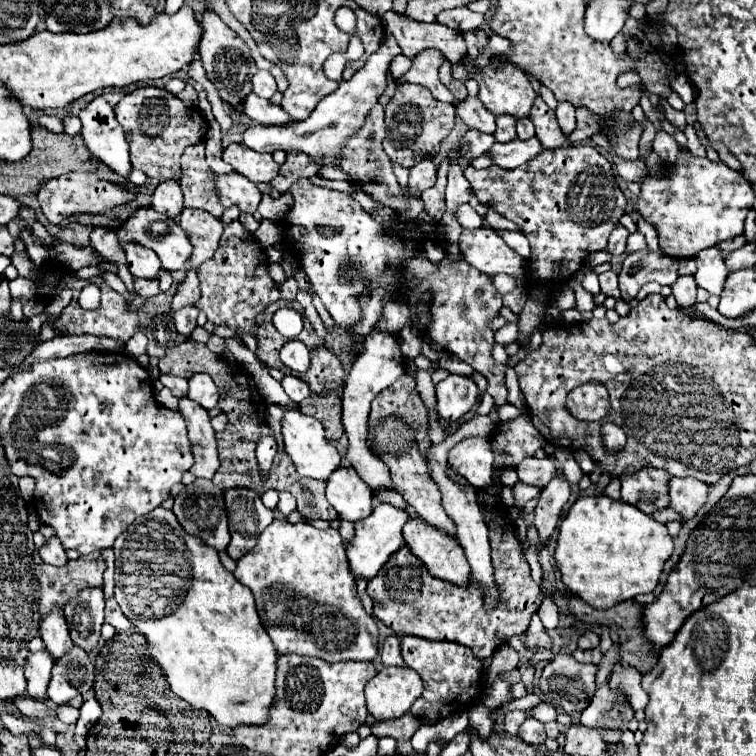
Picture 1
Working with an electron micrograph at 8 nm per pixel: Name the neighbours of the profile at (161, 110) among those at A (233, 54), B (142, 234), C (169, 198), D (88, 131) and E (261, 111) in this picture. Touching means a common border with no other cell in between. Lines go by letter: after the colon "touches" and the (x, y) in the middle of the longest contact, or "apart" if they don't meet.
A: apart
B: apart
C: touches (168, 179)
D: touches (125, 136)
E: apart

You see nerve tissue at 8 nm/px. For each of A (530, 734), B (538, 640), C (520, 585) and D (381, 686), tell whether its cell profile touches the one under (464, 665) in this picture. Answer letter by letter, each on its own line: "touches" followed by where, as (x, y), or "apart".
A: apart
B: apart
C: touches (444, 640)
D: touches (420, 678)

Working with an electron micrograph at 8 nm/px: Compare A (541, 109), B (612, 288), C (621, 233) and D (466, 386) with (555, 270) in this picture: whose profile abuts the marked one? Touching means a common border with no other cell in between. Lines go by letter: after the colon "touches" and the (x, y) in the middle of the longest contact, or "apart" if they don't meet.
A: touches (556, 147)
B: apart
C: touches (610, 235)
D: apart

